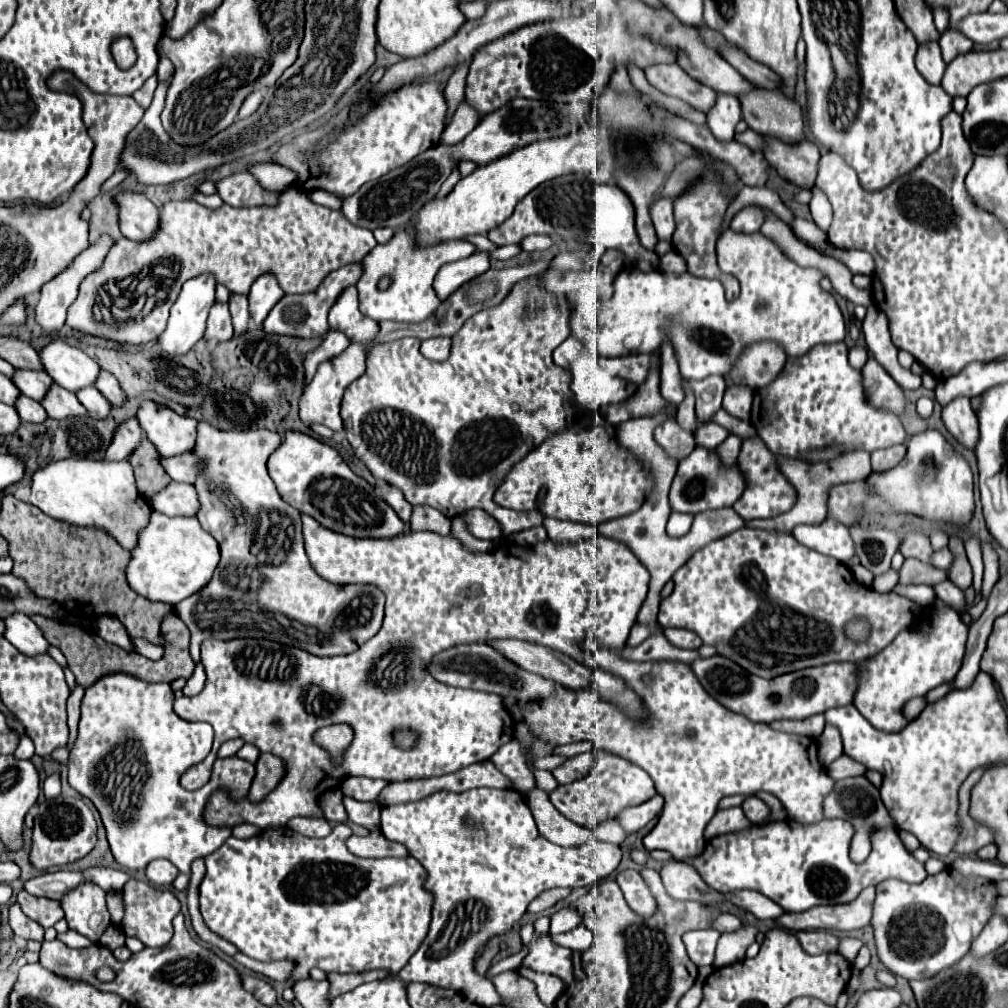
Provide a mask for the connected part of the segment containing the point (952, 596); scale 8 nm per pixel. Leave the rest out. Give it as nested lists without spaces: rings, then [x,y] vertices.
[[[941,581],[937,585],[933,585],[933,591],[935,595],[945,601],[949,607],[953,607],[955,611],[963,613],[963,605],[965,605],[965,597],[963,597],[963,591],[959,587],[955,587],[951,581]]]

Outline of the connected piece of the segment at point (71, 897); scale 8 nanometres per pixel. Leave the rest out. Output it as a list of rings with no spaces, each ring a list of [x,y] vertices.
[[[81,883],[71,889],[63,899],[61,907],[71,931],[85,935],[91,941],[99,941],[103,931],[111,925],[111,915],[105,903],[105,891],[95,883]]]

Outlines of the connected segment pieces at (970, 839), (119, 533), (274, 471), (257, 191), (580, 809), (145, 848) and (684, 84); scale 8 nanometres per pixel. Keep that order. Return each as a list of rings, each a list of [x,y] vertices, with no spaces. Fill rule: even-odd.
[[[975,769],[967,775],[967,779],[961,783],[959,787],[958,800],[959,800],[959,837],[957,837],[957,845],[955,845],[955,851],[961,853],[961,855],[971,855],[975,853],[977,849],[993,843],[993,835],[991,835],[991,829],[987,827],[981,827],[979,823],[975,823],[971,817],[969,817],[969,809],[967,809],[967,803],[969,803],[969,793],[971,793],[971,787],[977,783],[977,779],[981,777],[983,769]]]
[[[67,457],[47,463],[31,477],[29,503],[59,521],[103,527],[105,531],[111,531],[117,543],[125,549],[135,545],[137,533],[143,529],[143,523],[147,523],[151,515],[151,507],[145,503],[145,497],[139,495],[133,471],[127,467],[127,461],[93,461]]]
[[[287,431],[279,447],[267,459],[267,471],[273,479],[281,499],[297,511],[311,515],[323,527],[349,537],[377,537],[387,539],[401,535],[405,523],[383,503],[375,489],[357,477],[339,453],[299,431]]]
[[[247,171],[219,179],[215,189],[219,197],[233,207],[273,207],[281,195],[281,191],[263,189]]]
[[[595,751],[593,755],[593,767],[589,771],[587,777],[579,779],[577,783],[569,783],[569,785],[559,785],[551,795],[551,803],[553,807],[567,817],[569,821],[587,827],[587,829],[597,829],[597,825],[601,821],[609,821],[609,819],[617,819],[617,815],[625,809],[625,807],[633,807],[639,803],[645,803],[647,799],[651,799],[655,795],[655,785],[651,781],[651,777],[637,767],[635,763],[605,753],[605,751]]]
[[[127,673],[103,675],[91,687],[87,687],[81,703],[79,737],[69,757],[69,785],[75,791],[79,791],[83,797],[91,799],[91,803],[101,813],[113,857],[121,867],[137,871],[137,869],[145,869],[153,859],[163,857],[163,859],[169,859],[179,869],[179,873],[189,875],[189,867],[195,859],[217,851],[231,835],[231,829],[227,829],[227,835],[221,835],[219,831],[215,831],[203,821],[203,809],[209,799],[209,793],[217,787],[227,785],[235,799],[245,797],[255,777],[255,765],[237,757],[217,759],[213,763],[213,775],[207,781],[207,785],[203,785],[197,791],[183,789],[179,785],[179,777],[185,773],[185,769],[189,769],[193,763],[199,763],[211,751],[213,731],[211,731],[211,725],[207,723],[189,723],[179,719],[173,711],[173,701],[175,701],[175,695],[169,685],[147,683]],[[117,747],[127,749],[127,753],[111,753]]]
[[[677,63],[647,67],[645,77],[661,93],[677,97],[703,113],[707,113],[715,103],[715,91],[691,79]]]

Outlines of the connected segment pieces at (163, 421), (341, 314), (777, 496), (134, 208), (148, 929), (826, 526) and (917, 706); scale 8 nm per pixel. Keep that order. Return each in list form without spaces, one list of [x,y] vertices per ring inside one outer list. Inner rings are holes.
[[[145,399],[137,409],[137,421],[145,437],[161,457],[189,453],[195,443],[195,419],[177,415],[173,409]]]
[[[347,287],[337,303],[329,311],[329,325],[331,329],[343,331],[351,343],[363,343],[369,345],[375,339],[375,331],[379,331],[379,325],[373,319],[367,319],[359,311],[357,303],[357,287]]]
[[[759,437],[743,439],[737,465],[739,465],[741,473],[743,473],[745,489],[743,489],[743,495],[735,501],[733,509],[743,517],[743,521],[771,519],[771,517],[777,517],[781,513],[787,513],[797,503],[797,491],[795,491],[795,487],[781,473],[775,455],[767,449],[767,445]]]
[[[121,191],[115,195],[115,203],[119,203],[119,229],[127,239],[143,241],[155,233],[159,213],[143,193]]]
[[[129,879],[123,887],[123,907],[125,917],[121,919],[121,929],[125,931],[127,937],[137,937],[145,947],[165,947],[171,941],[173,935],[171,921],[181,909],[179,899],[171,891],[153,887],[145,881]]]
[[[825,519],[819,525],[797,525],[793,529],[793,537],[801,545],[817,553],[835,557],[844,564],[855,555],[855,545],[849,535],[849,529],[831,519]]]
[[[915,697],[915,699],[909,699],[909,701],[903,705],[903,714],[909,721],[912,721],[918,717],[926,705],[927,703],[924,697]]]

